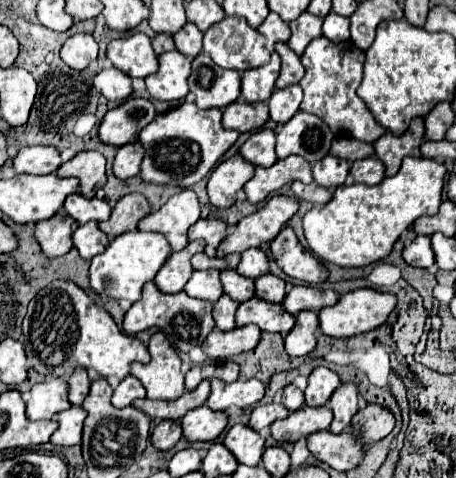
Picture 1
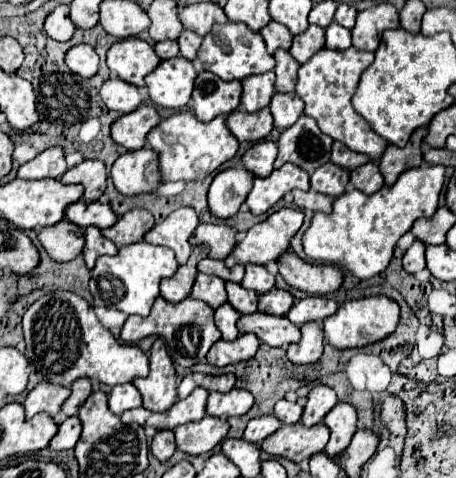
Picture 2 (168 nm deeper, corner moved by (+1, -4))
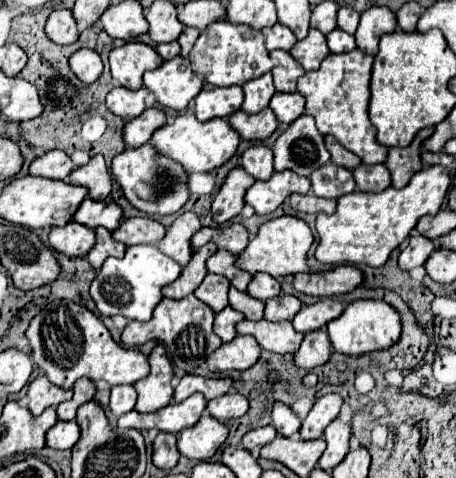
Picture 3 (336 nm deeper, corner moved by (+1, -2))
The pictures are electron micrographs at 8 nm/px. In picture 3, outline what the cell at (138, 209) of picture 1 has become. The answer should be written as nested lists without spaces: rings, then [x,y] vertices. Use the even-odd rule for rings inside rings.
[[[133,217],[125,219],[113,237],[125,245],[159,243],[161,237],[165,237],[165,227],[151,217]]]

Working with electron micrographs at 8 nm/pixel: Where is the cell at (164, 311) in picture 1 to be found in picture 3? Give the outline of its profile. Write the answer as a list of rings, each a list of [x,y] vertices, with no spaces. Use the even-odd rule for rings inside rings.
[[[187,295],[183,299],[177,299],[177,301],[175,299],[163,299],[155,309],[153,319],[147,323],[131,321],[125,327],[121,341],[129,347],[137,347],[149,339],[157,339],[165,345],[167,355],[173,359],[173,365],[177,365],[179,369],[183,369],[187,373],[193,373],[223,343],[213,333],[213,317],[215,317],[215,313],[203,301],[199,301],[195,295]]]

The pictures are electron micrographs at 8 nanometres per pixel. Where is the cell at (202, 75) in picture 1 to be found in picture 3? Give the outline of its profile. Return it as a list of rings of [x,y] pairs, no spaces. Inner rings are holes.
[[[205,83],[195,99],[195,115],[199,121],[209,121],[215,117],[229,117],[243,105],[241,87],[215,87]]]

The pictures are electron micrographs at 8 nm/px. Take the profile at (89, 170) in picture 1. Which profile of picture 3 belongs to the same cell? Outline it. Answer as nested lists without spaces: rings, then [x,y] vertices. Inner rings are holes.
[[[95,155],[87,165],[77,167],[69,175],[69,181],[71,185],[87,187],[91,199],[97,199],[97,201],[103,201],[111,193],[111,175],[103,155]]]

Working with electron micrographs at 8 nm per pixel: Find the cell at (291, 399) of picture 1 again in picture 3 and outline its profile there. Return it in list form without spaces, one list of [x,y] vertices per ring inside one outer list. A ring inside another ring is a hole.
[[[275,403],[275,407],[273,407],[273,427],[277,429],[277,435],[293,437],[293,435],[299,433],[301,421],[287,405]]]

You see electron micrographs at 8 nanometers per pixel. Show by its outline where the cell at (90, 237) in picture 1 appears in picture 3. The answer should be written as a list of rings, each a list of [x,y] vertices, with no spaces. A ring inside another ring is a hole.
[[[97,227],[95,233],[97,233],[97,243],[95,243],[95,247],[89,251],[89,255],[87,255],[87,257],[89,257],[89,263],[91,263],[95,269],[101,269],[101,265],[103,265],[103,261],[105,261],[107,257],[119,257],[119,259],[121,259],[121,257],[125,255],[127,245],[117,243],[107,229]]]

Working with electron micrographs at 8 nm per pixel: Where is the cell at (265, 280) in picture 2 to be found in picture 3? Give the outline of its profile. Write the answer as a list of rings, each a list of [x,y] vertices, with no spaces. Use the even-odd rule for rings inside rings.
[[[257,273],[253,277],[253,281],[249,283],[249,289],[247,293],[259,301],[267,301],[267,299],[273,299],[281,293],[281,285],[277,279],[265,275],[265,273]]]

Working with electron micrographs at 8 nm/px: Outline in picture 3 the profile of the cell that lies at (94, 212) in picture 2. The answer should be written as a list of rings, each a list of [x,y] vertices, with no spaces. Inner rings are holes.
[[[87,197],[77,209],[73,219],[91,229],[105,227],[109,231],[115,231],[123,219],[123,209],[113,201],[105,203],[105,201],[93,201]]]

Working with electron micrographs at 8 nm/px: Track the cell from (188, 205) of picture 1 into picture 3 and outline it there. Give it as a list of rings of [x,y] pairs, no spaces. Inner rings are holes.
[[[191,211],[179,215],[175,223],[167,229],[167,235],[157,243],[157,247],[185,267],[191,259],[191,237],[201,229],[199,217]]]

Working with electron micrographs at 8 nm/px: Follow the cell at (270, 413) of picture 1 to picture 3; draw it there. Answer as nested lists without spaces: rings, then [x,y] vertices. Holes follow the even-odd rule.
[[[261,427],[261,429],[253,429],[253,431],[249,431],[245,437],[243,437],[243,441],[241,441],[241,445],[253,455],[253,457],[259,457],[259,451],[261,451],[261,447],[263,445],[267,445],[269,441],[273,441],[275,439],[275,429],[273,427]]]

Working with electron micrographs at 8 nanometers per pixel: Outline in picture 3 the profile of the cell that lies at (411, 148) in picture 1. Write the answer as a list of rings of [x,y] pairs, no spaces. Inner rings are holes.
[[[423,129],[417,133],[413,143],[409,147],[393,147],[389,149],[389,157],[385,161],[385,167],[391,171],[393,187],[401,189],[409,183],[409,179],[423,167],[421,163],[421,149],[423,141],[433,135],[433,129]]]

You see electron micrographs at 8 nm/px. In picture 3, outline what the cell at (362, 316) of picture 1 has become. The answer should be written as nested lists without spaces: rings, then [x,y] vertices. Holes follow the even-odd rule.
[[[367,299],[367,301],[353,301],[345,307],[343,315],[333,319],[327,325],[327,333],[335,351],[343,355],[365,355],[373,351],[389,349],[401,337],[401,321],[399,313],[381,299]]]

